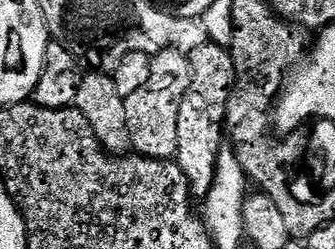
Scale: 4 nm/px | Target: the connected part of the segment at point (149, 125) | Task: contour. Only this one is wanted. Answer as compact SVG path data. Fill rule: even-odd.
M174 46L163 49L162 52L153 53L148 79L140 90L135 90L131 96L125 97L124 113L127 119L130 147L137 155L150 156L153 160L174 160L178 155L178 133L182 120L182 95L185 97L190 91L192 69L187 53L177 52Z

